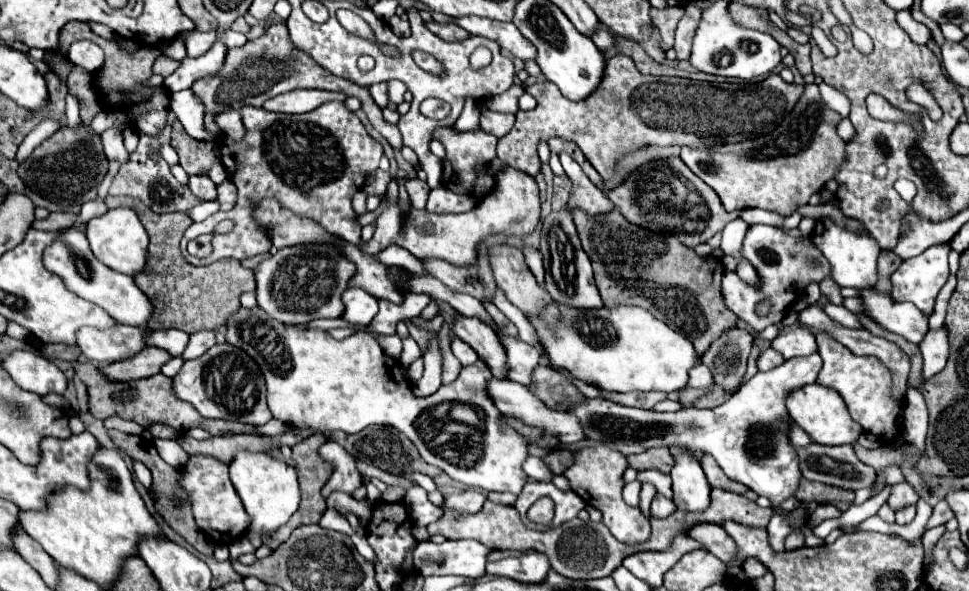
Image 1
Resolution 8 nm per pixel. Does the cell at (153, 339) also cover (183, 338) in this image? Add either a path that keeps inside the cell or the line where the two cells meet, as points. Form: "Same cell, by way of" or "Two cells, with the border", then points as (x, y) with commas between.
Same cell, by way of (168, 341)

